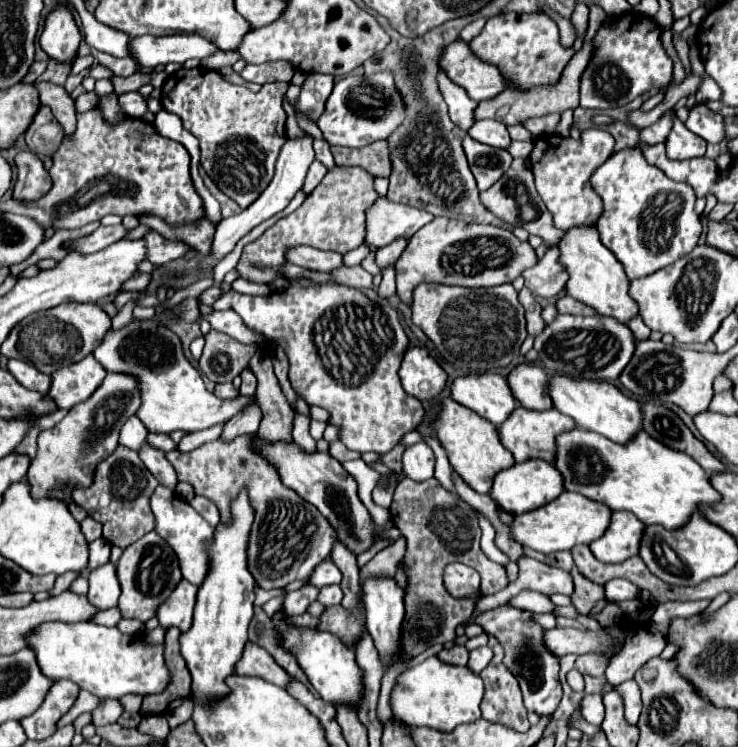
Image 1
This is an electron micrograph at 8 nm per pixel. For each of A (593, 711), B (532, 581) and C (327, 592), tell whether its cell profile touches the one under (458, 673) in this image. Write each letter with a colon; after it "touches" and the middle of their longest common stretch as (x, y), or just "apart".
A: apart
B: apart
C: apart

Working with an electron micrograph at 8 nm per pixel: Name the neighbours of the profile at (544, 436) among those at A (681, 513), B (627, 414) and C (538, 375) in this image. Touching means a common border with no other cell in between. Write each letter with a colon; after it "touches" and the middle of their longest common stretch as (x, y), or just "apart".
A: touches (557, 442)
B: touches (566, 415)
C: touches (535, 409)

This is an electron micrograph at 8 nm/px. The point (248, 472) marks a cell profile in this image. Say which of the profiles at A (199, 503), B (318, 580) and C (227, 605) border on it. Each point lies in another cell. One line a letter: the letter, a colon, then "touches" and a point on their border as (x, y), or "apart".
A: touches (213, 502)
B: touches (315, 567)
C: touches (251, 526)

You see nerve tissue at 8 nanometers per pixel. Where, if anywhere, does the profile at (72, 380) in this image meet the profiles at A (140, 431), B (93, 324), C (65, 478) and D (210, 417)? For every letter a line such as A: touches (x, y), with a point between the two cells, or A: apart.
A: apart
B: touches (72, 363)
C: touches (91, 395)
D: touches (99, 362)

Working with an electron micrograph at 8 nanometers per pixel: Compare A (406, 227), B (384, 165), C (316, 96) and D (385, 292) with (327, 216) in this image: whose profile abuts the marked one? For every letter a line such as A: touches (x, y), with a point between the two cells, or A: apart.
A: touches (367, 219)
B: touches (369, 173)
C: apart
D: apart

